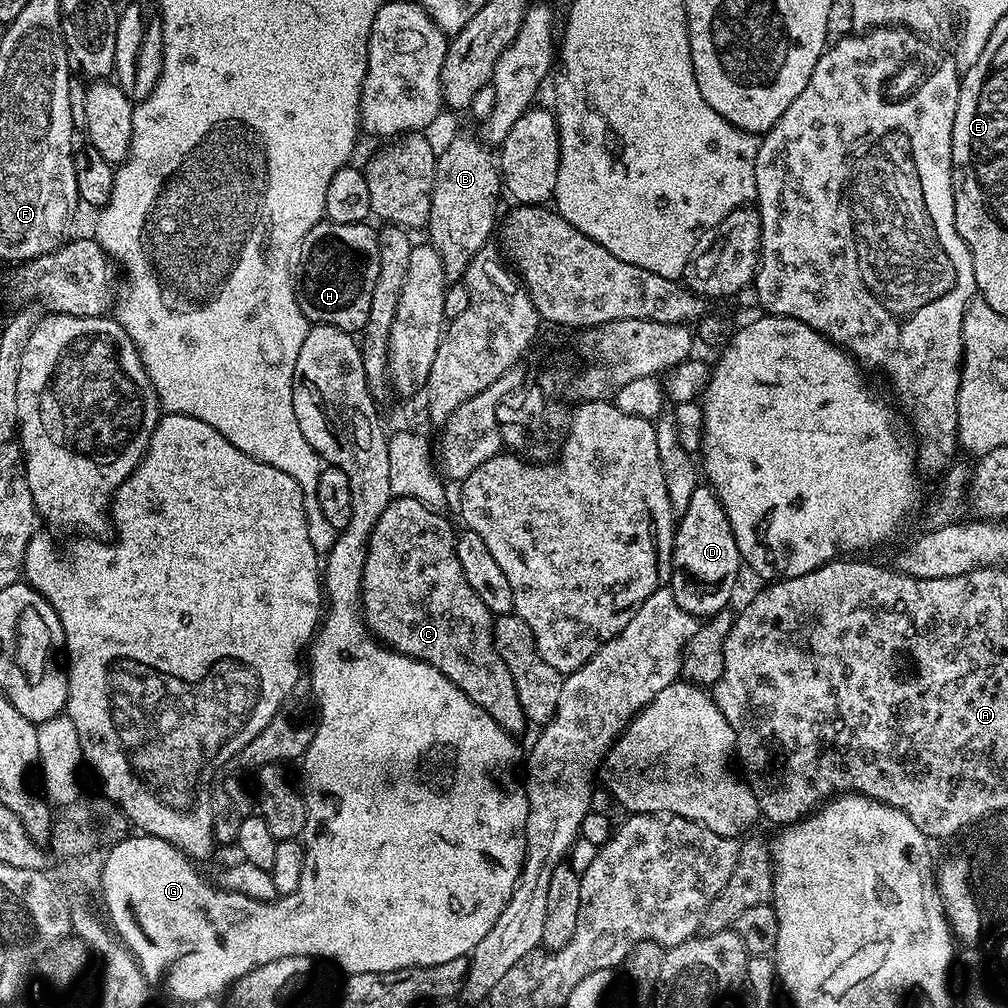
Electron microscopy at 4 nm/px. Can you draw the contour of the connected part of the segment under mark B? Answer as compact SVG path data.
M475 135L456 136L436 157L436 181L430 202L430 218L426 225L427 239L438 250L442 258L444 273L449 278L463 277L470 262L489 243L488 235L493 235L498 224L496 216L496 195L502 192L502 176L498 171L497 161L487 147Z

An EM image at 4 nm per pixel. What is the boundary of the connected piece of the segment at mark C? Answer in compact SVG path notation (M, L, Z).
M400 496L392 499L386 510L382 510L382 518L374 522L374 530L368 535L362 566L360 610L364 623L369 633L393 652L426 662L450 678L450 682L454 682L462 694L482 706L482 710L486 710L494 722L512 734L515 728L525 727L526 724L524 711L514 690L514 678L510 678L510 670L506 670L506 662L502 662L492 640L493 614L482 598L474 594L470 582L466 582L466 574L462 574L462 562L458 562L456 553L457 533L452 532L451 522L443 515L443 511L421 504L412 497Z

